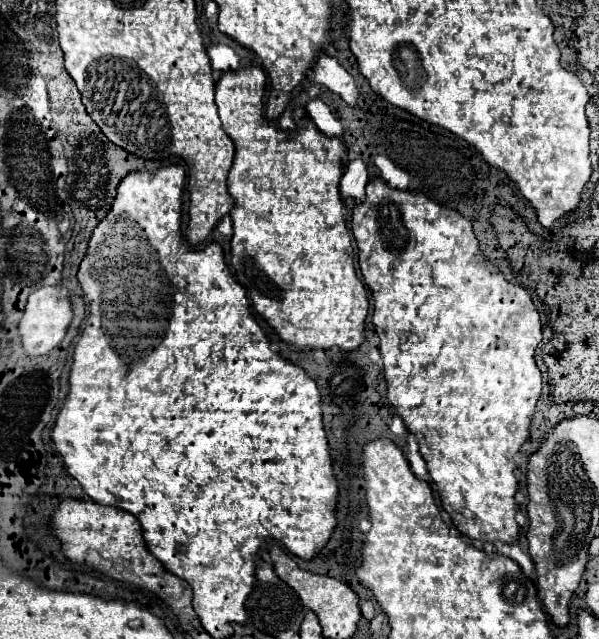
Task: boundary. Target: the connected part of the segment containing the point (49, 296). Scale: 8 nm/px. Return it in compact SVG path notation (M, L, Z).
M49 285L49 287L41 287L37 291L33 291L29 295L23 319L19 323L19 333L23 339L23 349L29 357L37 357L37 355L47 355L51 349L55 349L61 339L67 333L67 327L73 319L73 307L69 301L69 291L63 285Z

